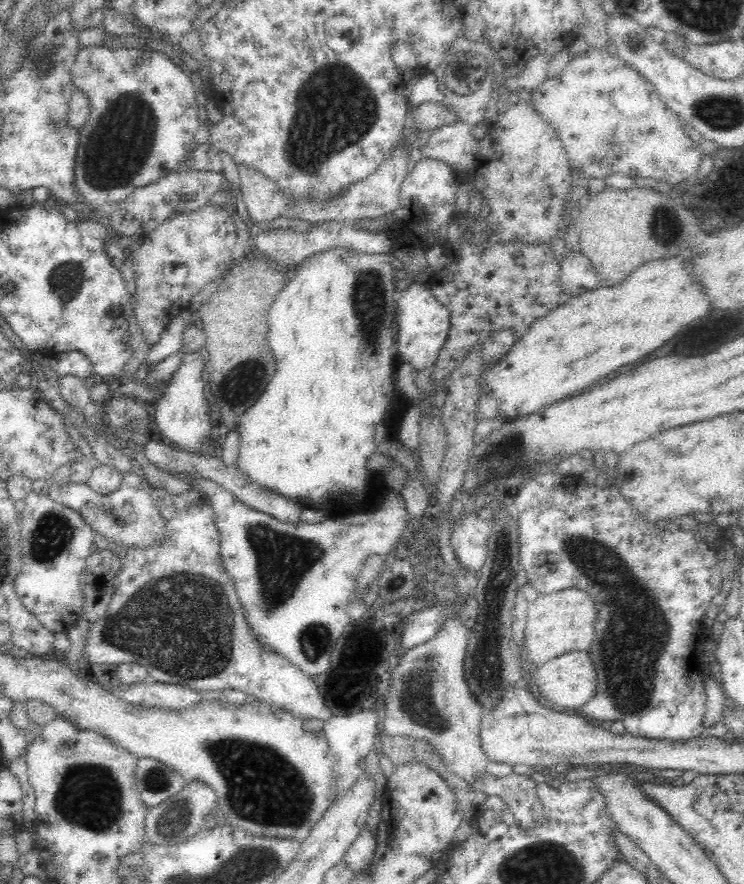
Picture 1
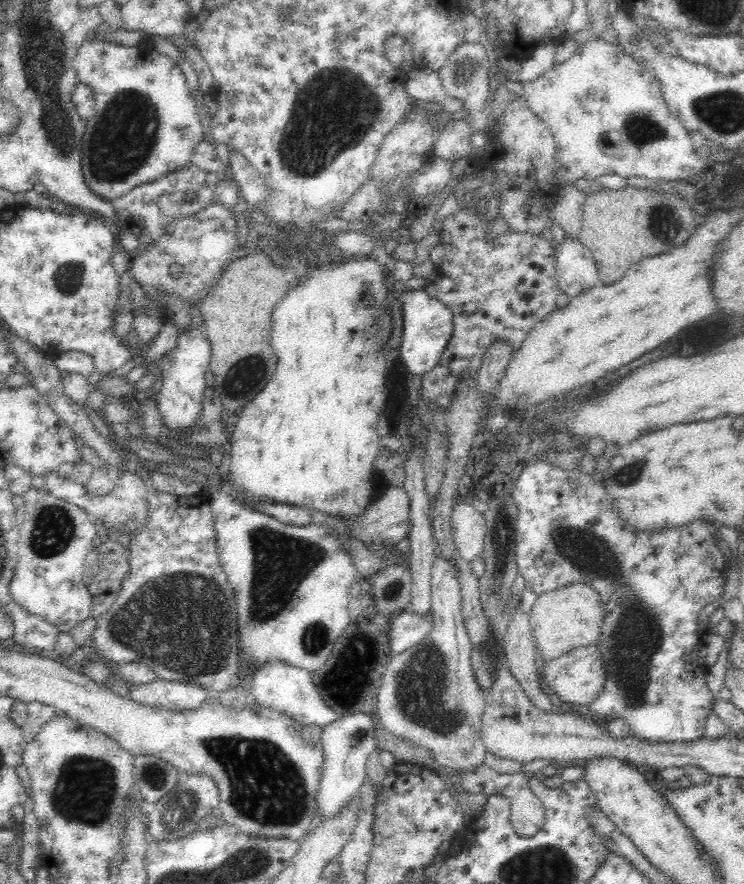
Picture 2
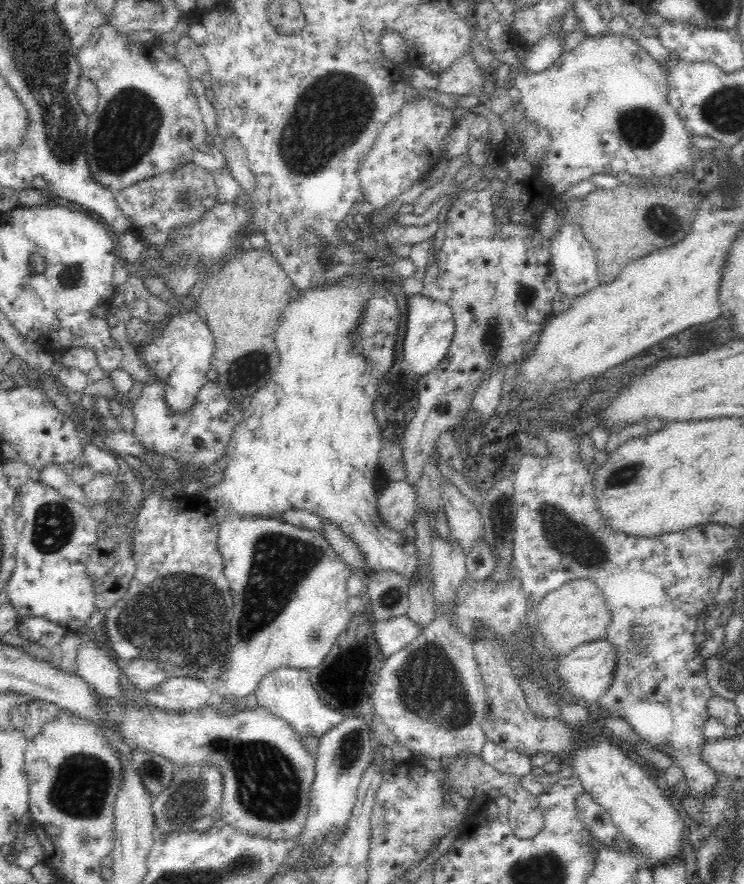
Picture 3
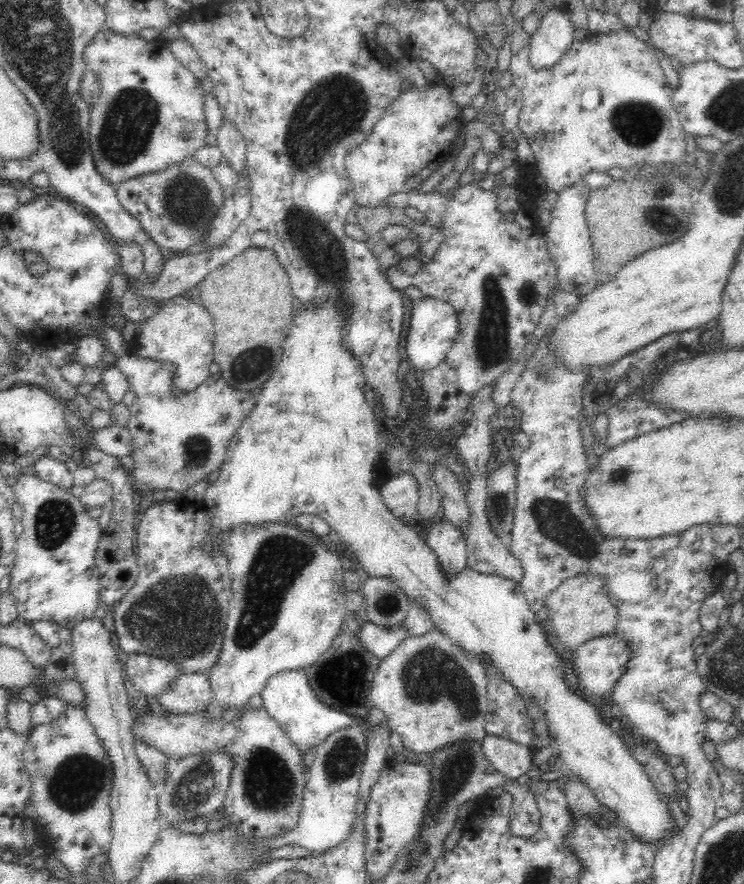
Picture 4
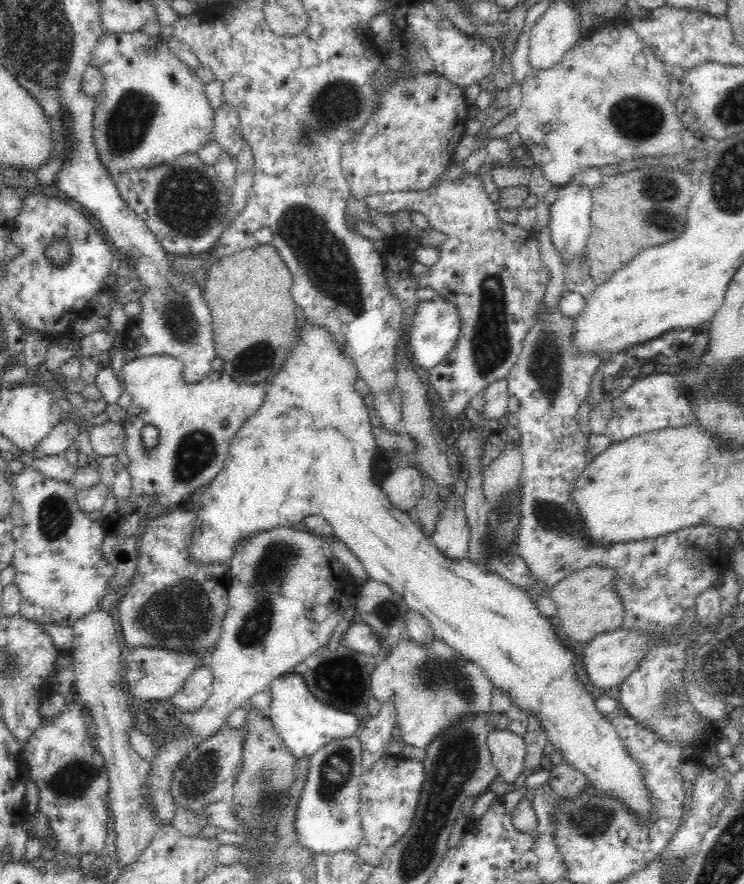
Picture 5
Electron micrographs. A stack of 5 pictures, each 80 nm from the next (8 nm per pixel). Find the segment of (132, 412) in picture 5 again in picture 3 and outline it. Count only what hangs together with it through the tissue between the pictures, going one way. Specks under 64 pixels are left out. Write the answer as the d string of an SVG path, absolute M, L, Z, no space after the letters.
M110 322L108 324L112 338L124 353L120 368L132 375L133 382L142 382L144 388L140 396L131 403L136 419L134 435L148 451L156 454L172 456L185 464L186 475L196 472L218 461L226 454L234 428L243 418L245 403L230 402L215 381L208 381L196 397L194 406L186 414L173 414L164 401L163 382L147 366L143 364L136 353L137 345L128 340L127 328L129 322Z

